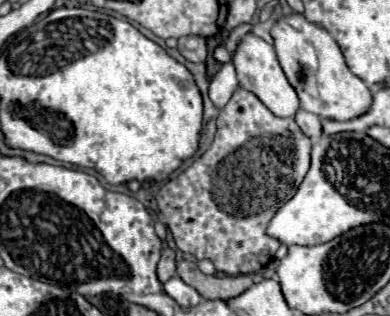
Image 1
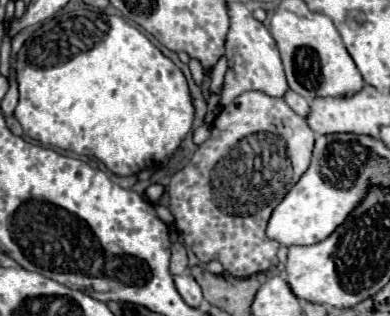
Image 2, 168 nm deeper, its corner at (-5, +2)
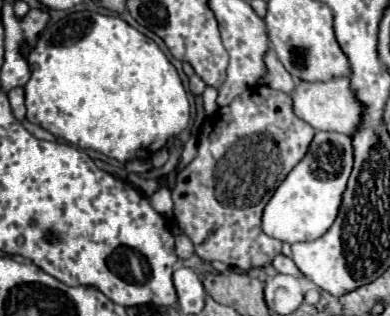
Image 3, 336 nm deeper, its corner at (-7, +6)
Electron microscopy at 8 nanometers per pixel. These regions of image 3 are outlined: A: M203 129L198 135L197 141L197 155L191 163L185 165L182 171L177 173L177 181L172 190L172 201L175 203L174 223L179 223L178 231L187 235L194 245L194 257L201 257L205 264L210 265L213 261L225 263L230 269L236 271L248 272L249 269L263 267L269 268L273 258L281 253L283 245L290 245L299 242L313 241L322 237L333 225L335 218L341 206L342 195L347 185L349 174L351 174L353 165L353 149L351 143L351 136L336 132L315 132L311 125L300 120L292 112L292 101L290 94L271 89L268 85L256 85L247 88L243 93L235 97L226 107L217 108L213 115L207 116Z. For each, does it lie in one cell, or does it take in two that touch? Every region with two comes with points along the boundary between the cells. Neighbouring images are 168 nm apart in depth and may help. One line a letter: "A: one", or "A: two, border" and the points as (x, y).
A: two, border (315, 132), (302, 157), (280, 181), (262, 208), (260, 218), (262, 230), (283, 244)

